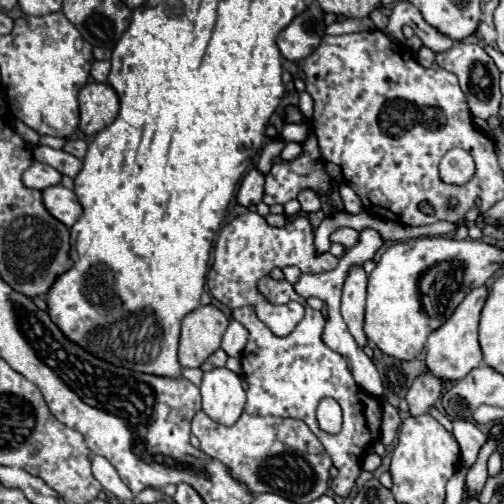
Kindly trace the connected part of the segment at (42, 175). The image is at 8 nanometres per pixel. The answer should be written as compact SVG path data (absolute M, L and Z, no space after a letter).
M34 162L34 164L24 172L22 180L24 180L24 184L26 184L28 188L44 190L44 188L48 188L48 186L56 186L56 184L60 184L62 174L60 174L56 168L48 166L48 164Z

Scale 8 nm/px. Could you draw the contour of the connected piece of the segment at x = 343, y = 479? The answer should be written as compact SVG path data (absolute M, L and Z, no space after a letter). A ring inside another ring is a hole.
M266 276L258 282L258 288L268 298L270 304L286 304L290 300L300 302L306 308L306 316L294 328L294 332L290 336L278 338L270 332L270 328L256 316L256 312L250 306L236 308L232 312L234 320L242 322L250 332L248 346L242 352L242 368L244 368L244 376L248 382L246 412L254 414L254 416L266 416L266 414L290 416L290 418L298 418L298 420L306 422L308 428L324 444L334 466L338 468L338 476L332 480L330 488L340 496L348 496L356 478L360 476L362 460L364 460L368 448L380 434L382 406L380 406L378 398L362 392L358 388L358 384L354 384L354 378L352 378L352 372L350 372L346 360L322 342L322 332L324 332L324 324L326 324L326 318L322 316L322 312L312 310L308 306L306 298L298 296L294 292L294 286L286 280L274 280L274 278ZM326 396L336 398L336 402L342 408L344 424L338 434L322 432L318 426L318 420L316 420L316 406Z

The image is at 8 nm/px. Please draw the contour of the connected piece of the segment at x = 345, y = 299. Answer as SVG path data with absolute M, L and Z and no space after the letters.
M352 266L342 292L342 318L360 348L368 346L364 332L364 306L366 306L366 272L362 266Z

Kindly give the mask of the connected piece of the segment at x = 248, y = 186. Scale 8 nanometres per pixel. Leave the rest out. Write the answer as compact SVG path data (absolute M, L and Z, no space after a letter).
M252 168L242 178L236 198L242 206L250 206L250 204L262 202L262 196L264 196L264 176L262 176L262 172L258 172L258 168Z

